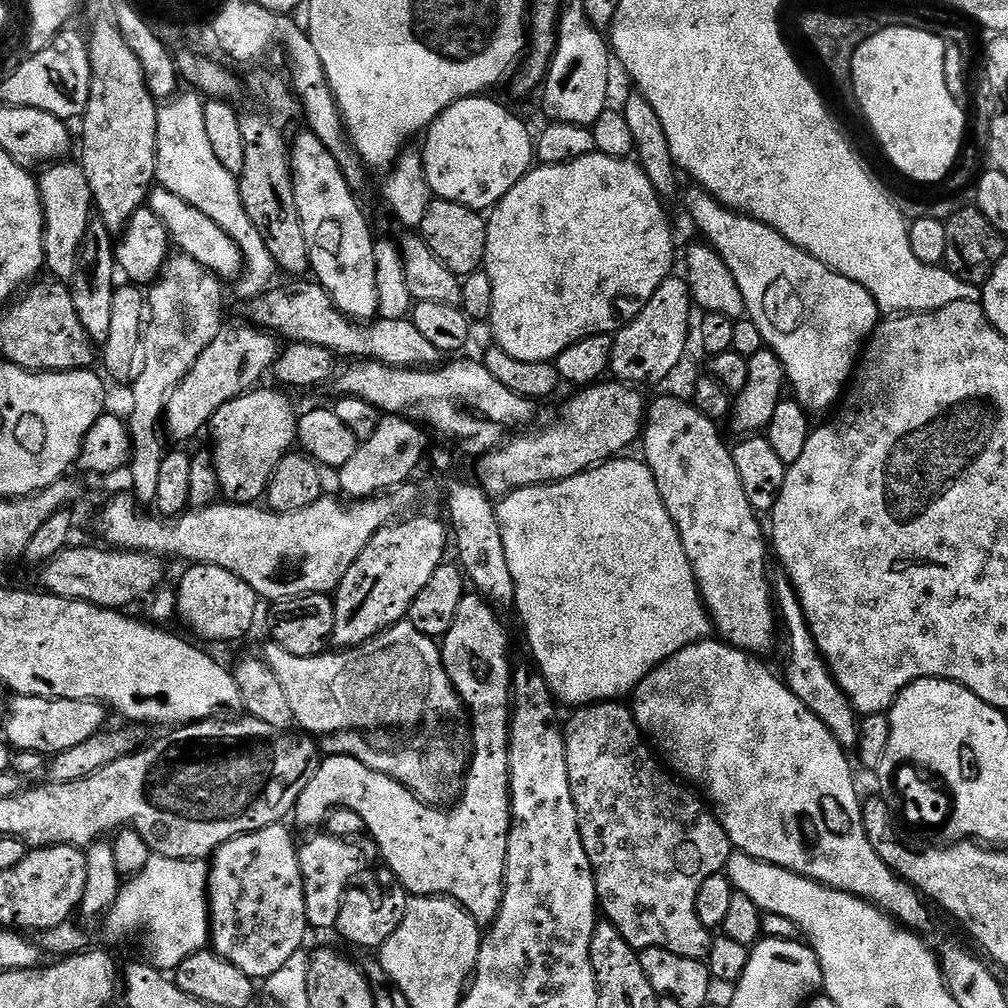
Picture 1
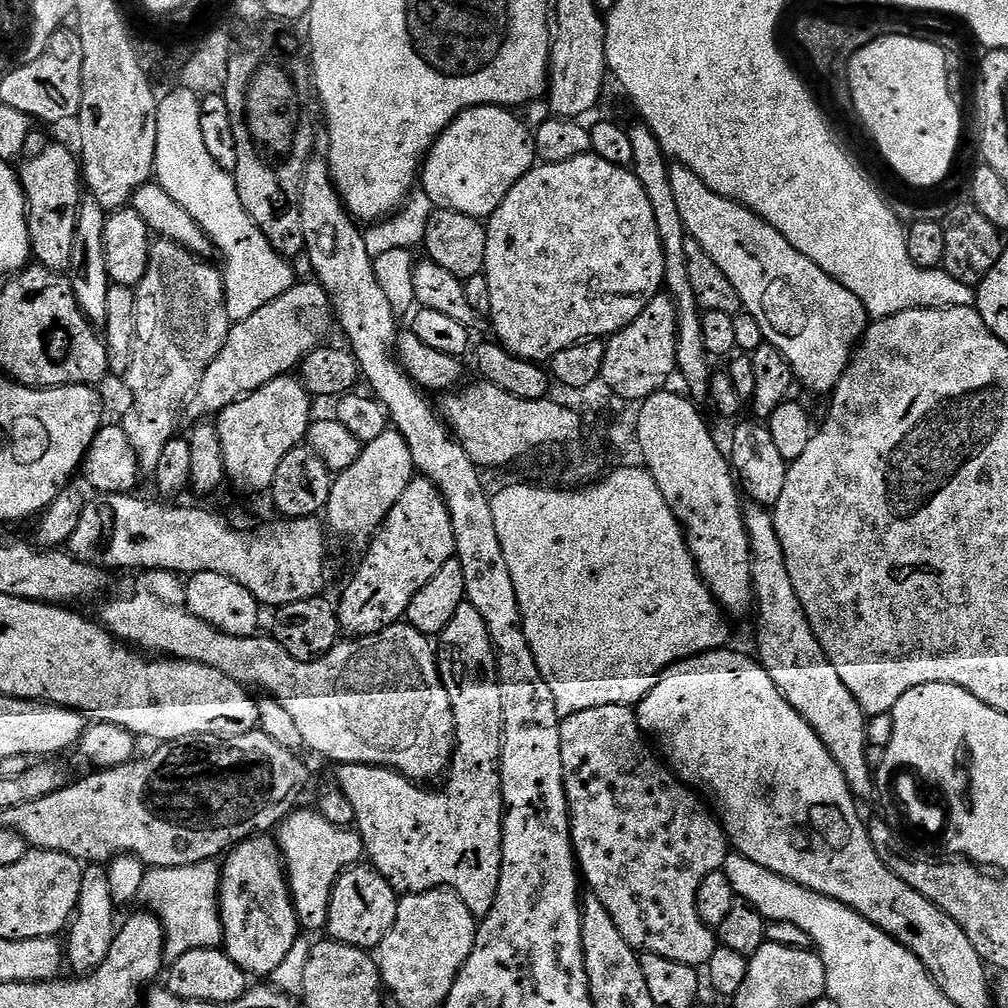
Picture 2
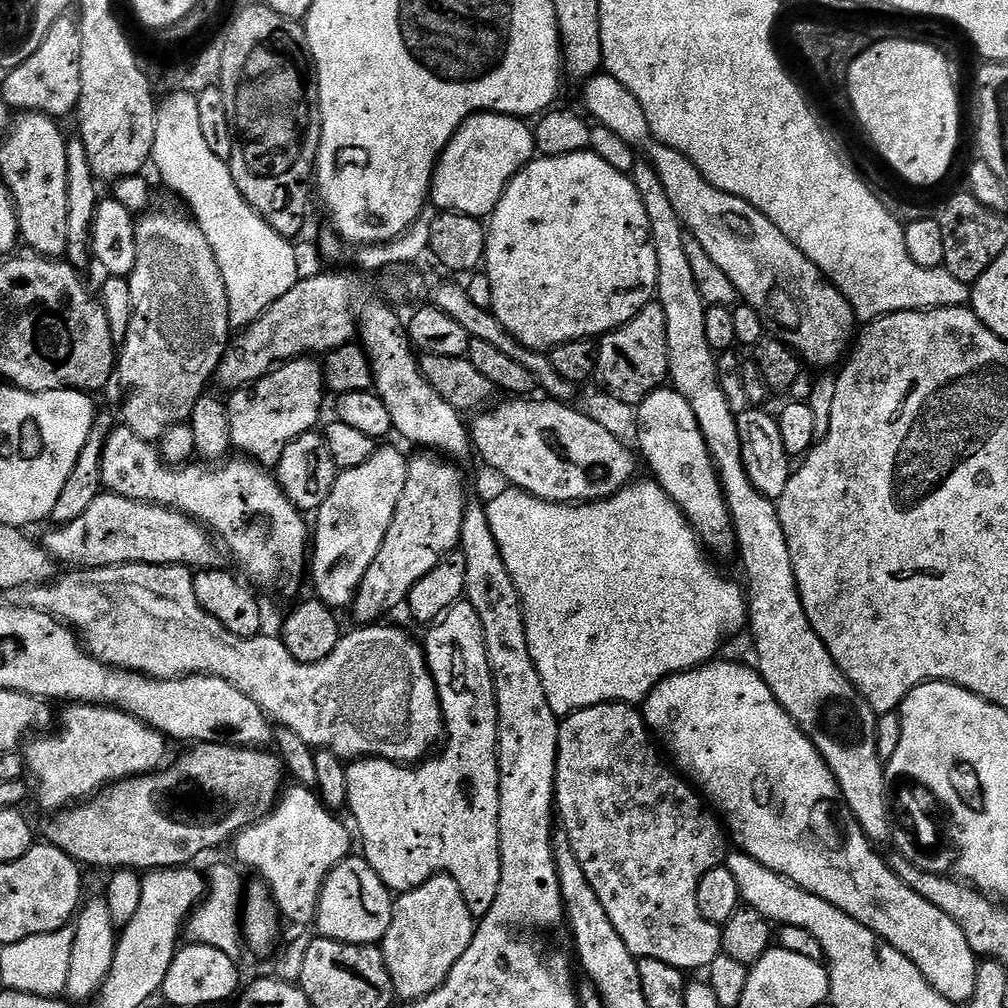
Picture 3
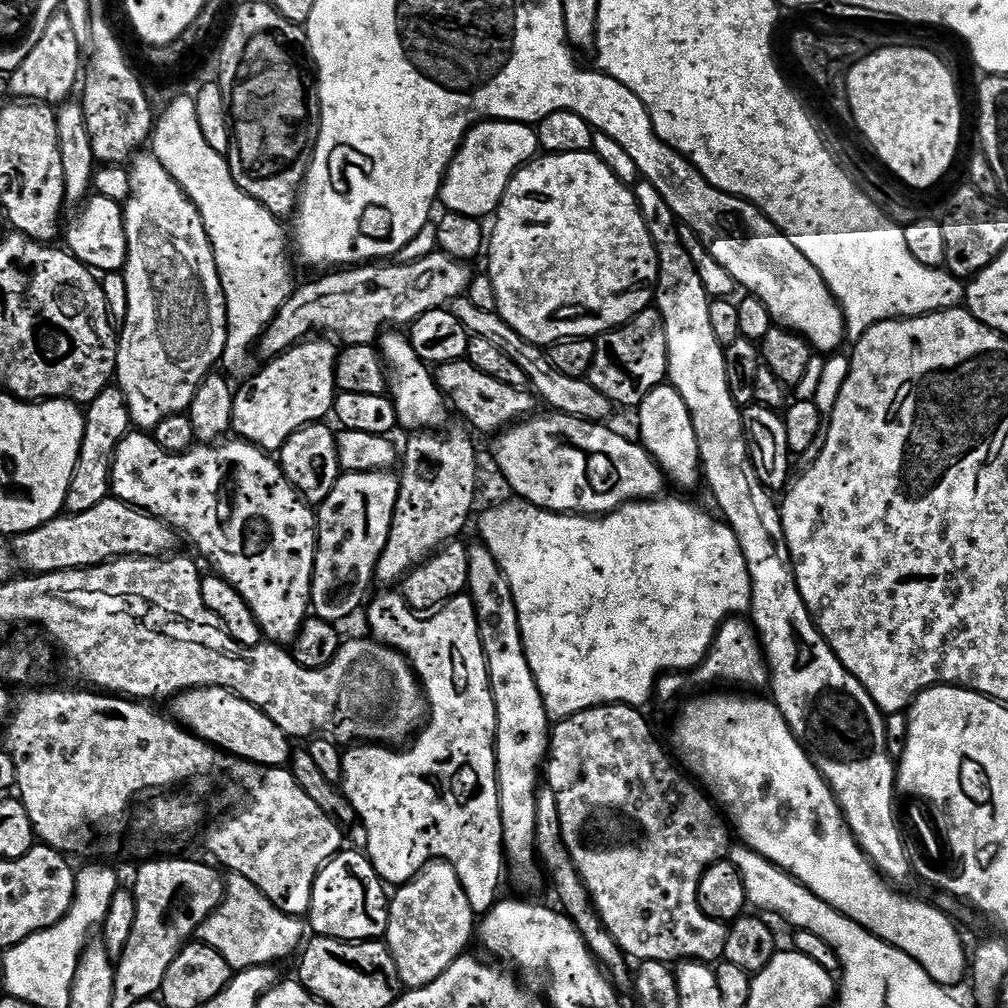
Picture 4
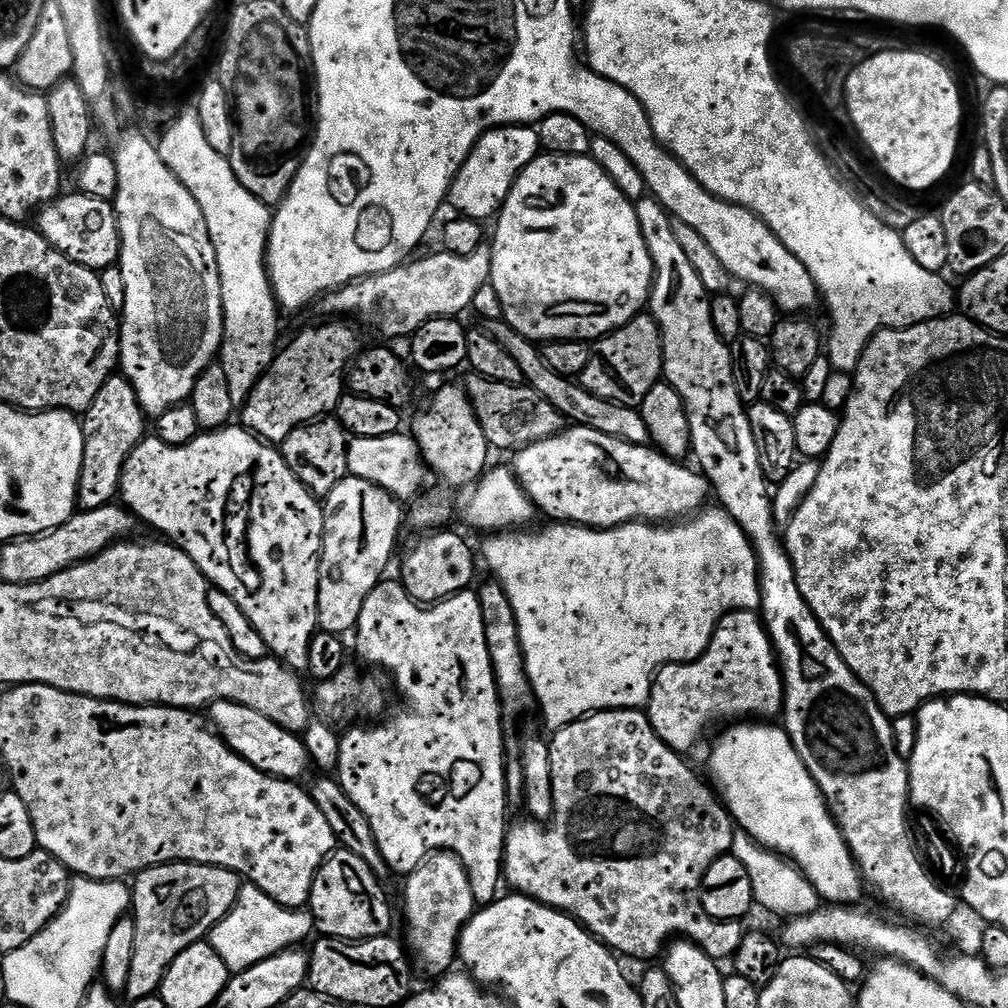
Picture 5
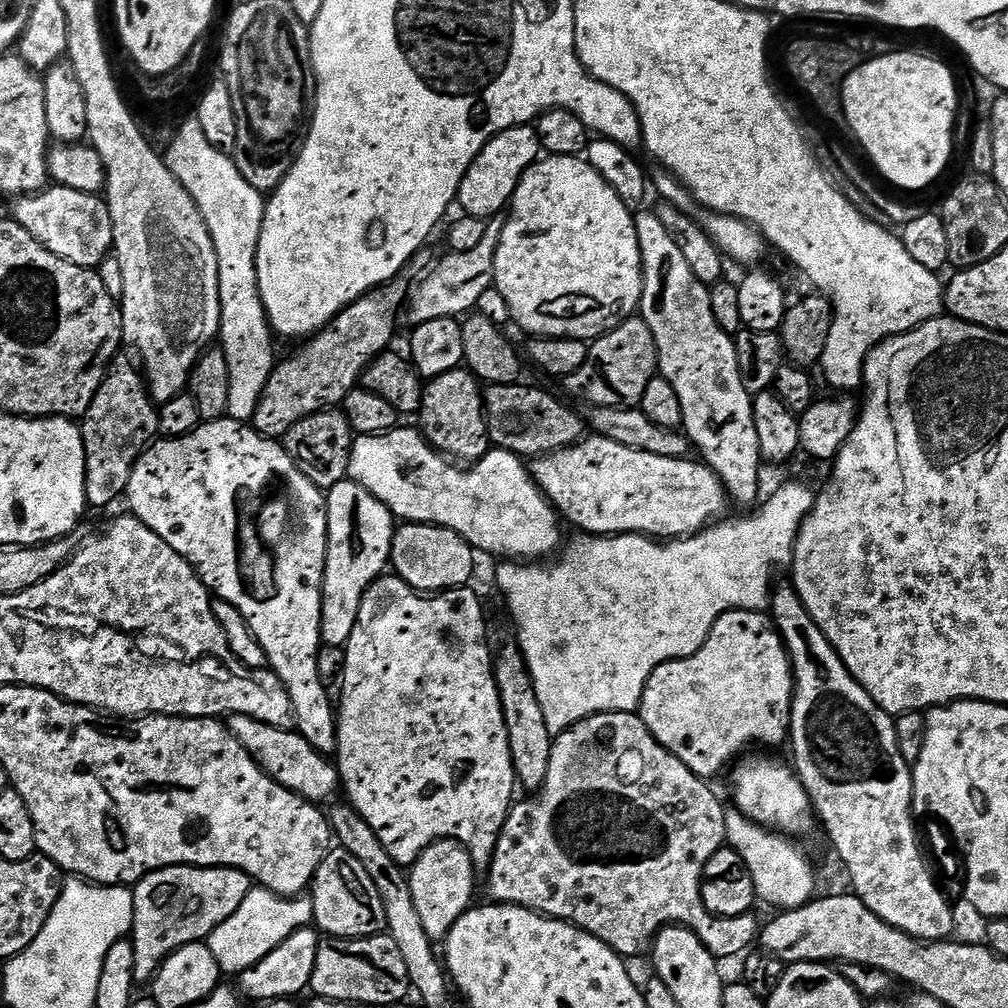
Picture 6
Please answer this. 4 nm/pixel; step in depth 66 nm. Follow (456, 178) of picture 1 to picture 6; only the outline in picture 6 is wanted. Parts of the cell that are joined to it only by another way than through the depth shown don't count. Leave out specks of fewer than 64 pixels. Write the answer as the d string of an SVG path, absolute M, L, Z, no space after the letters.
M521 126L502 130L486 146L482 146L482 154L474 158L470 170L466 170L466 178L462 178L458 204L467 215L491 218L501 215L511 205L516 187L524 176L524 171L531 168L541 159L542 149L535 127Z

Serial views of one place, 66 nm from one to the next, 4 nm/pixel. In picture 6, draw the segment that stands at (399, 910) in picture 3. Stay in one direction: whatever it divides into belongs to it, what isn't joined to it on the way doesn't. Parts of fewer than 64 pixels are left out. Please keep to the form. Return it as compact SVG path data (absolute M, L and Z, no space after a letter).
M435 840L411 864L407 878L414 907L418 910L424 931L433 942L443 941L454 922L458 922L458 918L462 918L462 914L468 911L473 903L472 891L476 888L476 875L478 869L472 863L470 854L456 840Z

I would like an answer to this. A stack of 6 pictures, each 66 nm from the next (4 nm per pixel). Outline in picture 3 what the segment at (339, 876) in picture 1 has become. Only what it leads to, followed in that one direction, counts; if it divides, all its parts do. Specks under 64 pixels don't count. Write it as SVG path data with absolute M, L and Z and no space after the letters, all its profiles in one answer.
M303 786L290 788L281 795L276 807L267 816L263 816L258 823L251 824L249 828L234 837L237 860L235 863L245 864L246 867L253 868L254 871L264 875L261 876L263 883L268 885L287 923L289 920L292 924L311 925L315 921L322 888L329 874L334 870L334 866L338 866L353 855L354 848L352 848L352 836L348 833L347 826L336 817L339 815L334 814L333 809L322 803L313 789Z

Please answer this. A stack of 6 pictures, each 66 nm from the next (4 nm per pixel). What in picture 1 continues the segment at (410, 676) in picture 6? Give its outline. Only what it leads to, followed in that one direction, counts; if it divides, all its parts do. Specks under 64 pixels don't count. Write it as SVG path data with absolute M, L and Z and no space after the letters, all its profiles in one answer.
M466 594L462 598L461 604L458 605L458 618L454 618L454 626L442 638L442 655L444 658L444 669L450 678L450 682L456 688L456 693L464 703L467 715L470 717L470 759L468 762L468 774L464 777L464 790L460 794L460 799L455 806L444 808L433 808L424 803L411 792L406 786L402 786L394 778L386 774L371 772L358 758L349 756L337 756L328 754L323 757L310 782L306 782L306 790L298 798L294 809L294 820L304 828L312 828L315 824L323 825L327 821L328 813L337 808L349 808L358 818L362 818L367 835L372 835L374 843L380 847L380 856L386 863L392 867L393 877L398 878L398 883L402 885L413 897L418 896L446 896L449 900L457 900L465 910L472 915L477 924L481 926L491 925L496 919L500 903L504 897L504 871L506 870L506 850L508 849L508 831L512 825L512 796L510 794L510 762L508 761L508 721L510 719L510 701L512 698L512 674L514 663L508 657L508 632L504 629L504 624L499 620L497 609L493 608L483 596L479 594Z

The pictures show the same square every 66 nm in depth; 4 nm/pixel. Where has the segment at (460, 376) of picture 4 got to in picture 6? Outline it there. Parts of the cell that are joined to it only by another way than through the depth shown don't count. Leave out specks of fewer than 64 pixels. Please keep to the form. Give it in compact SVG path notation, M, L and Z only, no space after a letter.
M525 382L514 384L490 384L484 388L484 413L488 419L488 438L495 447L504 448L521 458L549 456L572 444L578 444L586 436L586 420L568 404L563 404L552 392L544 388L531 388Z

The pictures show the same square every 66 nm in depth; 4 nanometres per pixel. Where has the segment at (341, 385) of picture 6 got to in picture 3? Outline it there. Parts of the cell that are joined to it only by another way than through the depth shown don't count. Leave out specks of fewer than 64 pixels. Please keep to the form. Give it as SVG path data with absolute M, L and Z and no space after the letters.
M297 358L273 368L268 375L247 388L237 388L227 397L230 438L237 453L263 466L275 469L282 450L302 434L313 431L324 408L326 385L324 369L312 358Z

